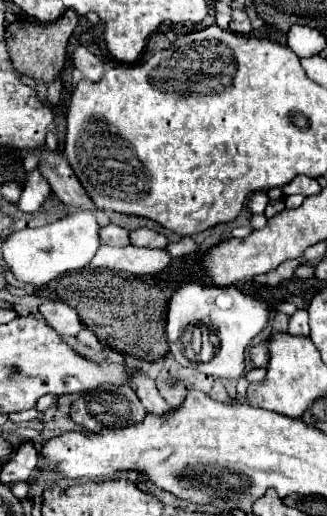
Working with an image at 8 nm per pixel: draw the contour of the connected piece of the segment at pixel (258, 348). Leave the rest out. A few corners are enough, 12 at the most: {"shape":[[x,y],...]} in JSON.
{"shape":[[266,342],[250,348],[250,362],[254,368],[266,368]]}

